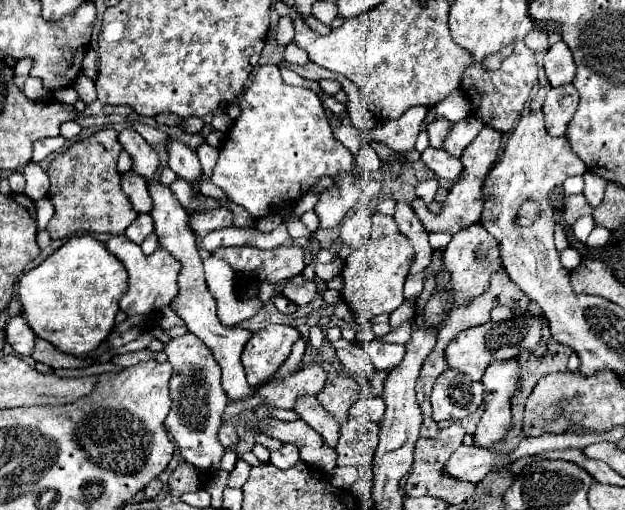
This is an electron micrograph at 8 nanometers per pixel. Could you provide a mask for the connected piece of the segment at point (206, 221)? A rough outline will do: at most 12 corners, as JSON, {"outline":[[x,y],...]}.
{"outline":[[212,209],[190,219],[192,231],[200,237],[214,229],[228,227],[232,213]]}

